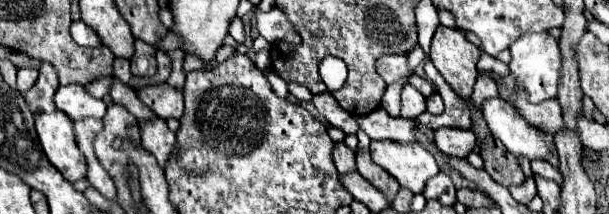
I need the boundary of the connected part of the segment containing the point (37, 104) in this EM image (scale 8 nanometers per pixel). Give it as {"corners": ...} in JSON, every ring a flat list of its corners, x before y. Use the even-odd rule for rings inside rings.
{"corners":[[43,63,39,67,39,79,37,83,27,91,25,95,25,101,35,117,35,129,37,129,37,135,39,135,39,141,41,141,41,147,47,155,47,159,51,161,51,165,71,183,75,183,77,179,85,177,87,175,87,163,83,161,83,155,79,153,77,145,75,145,75,135,73,135,73,121,55,107,53,103,53,95,59,87,59,81,57,81,57,73,55,69,49,65,49,63]]}

